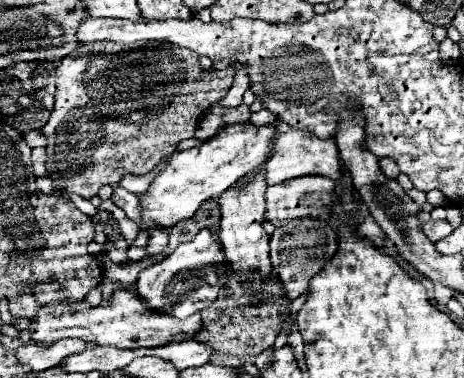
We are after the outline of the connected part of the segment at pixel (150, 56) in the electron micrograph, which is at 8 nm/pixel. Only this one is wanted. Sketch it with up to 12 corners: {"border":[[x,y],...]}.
{"border":[[165,41],[63,59],[59,193],[149,173],[233,85]]}

